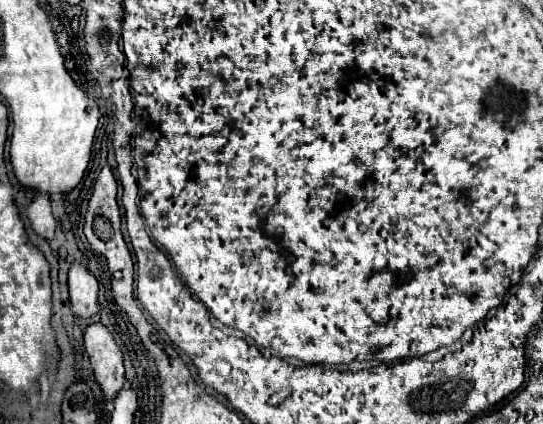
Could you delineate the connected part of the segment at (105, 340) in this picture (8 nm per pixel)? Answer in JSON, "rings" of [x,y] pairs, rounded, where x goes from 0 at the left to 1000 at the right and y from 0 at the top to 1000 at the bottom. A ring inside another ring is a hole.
{"rings":[[[169,764],[158,774],[155,821],[166,840],[169,882],[184,906],[192,943],[206,948],[232,901],[221,821],[214,816],[199,774],[188,764]]]}

